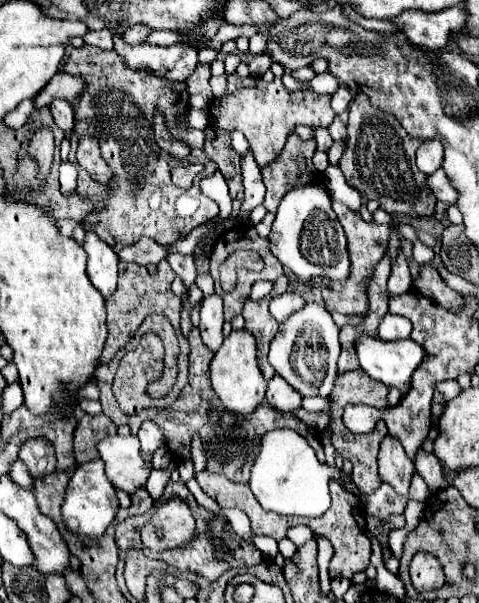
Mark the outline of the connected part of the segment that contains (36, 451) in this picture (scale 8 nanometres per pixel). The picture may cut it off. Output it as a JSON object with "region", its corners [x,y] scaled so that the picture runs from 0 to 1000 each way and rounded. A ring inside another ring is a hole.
{"region":[[[98,726],[61,730],[40,746],[40,760],[56,773],[69,793],[90,793],[106,783],[115,783],[119,763],[115,763],[115,743]]]}

